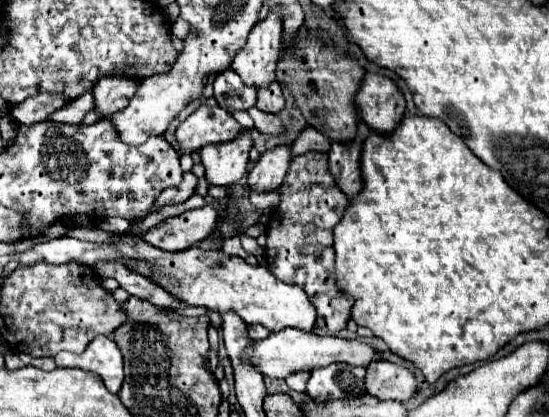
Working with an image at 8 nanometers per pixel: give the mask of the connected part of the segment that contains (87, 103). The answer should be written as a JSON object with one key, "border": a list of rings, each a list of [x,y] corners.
{"border":[[[87,91],[85,95],[81,95],[81,99],[69,101],[65,107],[61,107],[59,111],[55,111],[49,119],[51,121],[61,121],[61,123],[81,123],[83,117],[91,109],[95,109],[95,99],[93,99],[93,93]]]}

